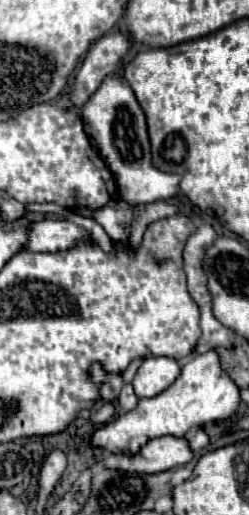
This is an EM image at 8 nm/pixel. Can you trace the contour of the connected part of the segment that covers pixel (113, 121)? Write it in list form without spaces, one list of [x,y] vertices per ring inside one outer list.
[[[107,76],[97,88],[97,92],[89,98],[89,102],[81,108],[81,120],[85,124],[87,136],[101,152],[101,158],[105,160],[105,164],[109,164],[109,170],[117,180],[119,194],[125,202],[137,206],[177,196],[181,176],[161,172],[153,166],[145,114],[127,84],[113,76]]]

